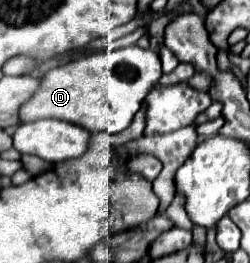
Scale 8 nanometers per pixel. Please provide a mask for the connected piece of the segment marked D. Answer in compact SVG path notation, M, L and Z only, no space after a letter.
M128 46L122 50L104 50L86 54L64 66L48 70L40 78L34 96L22 104L20 122L34 122L42 118L58 118L78 124L90 132L118 134L132 124L134 114L140 110L142 100L162 76L160 58L152 50Z

